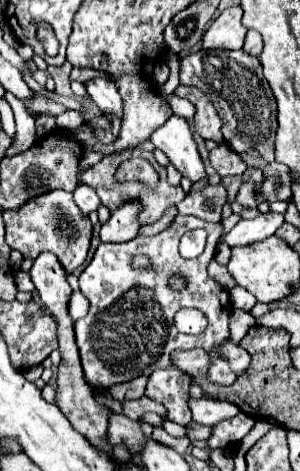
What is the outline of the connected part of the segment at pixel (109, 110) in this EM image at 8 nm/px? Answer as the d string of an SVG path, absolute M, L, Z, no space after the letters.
M99 78L99 80L89 80L85 86L87 86L91 100L103 112L103 116L123 118L123 100L121 100L121 94L119 94L115 82Z

